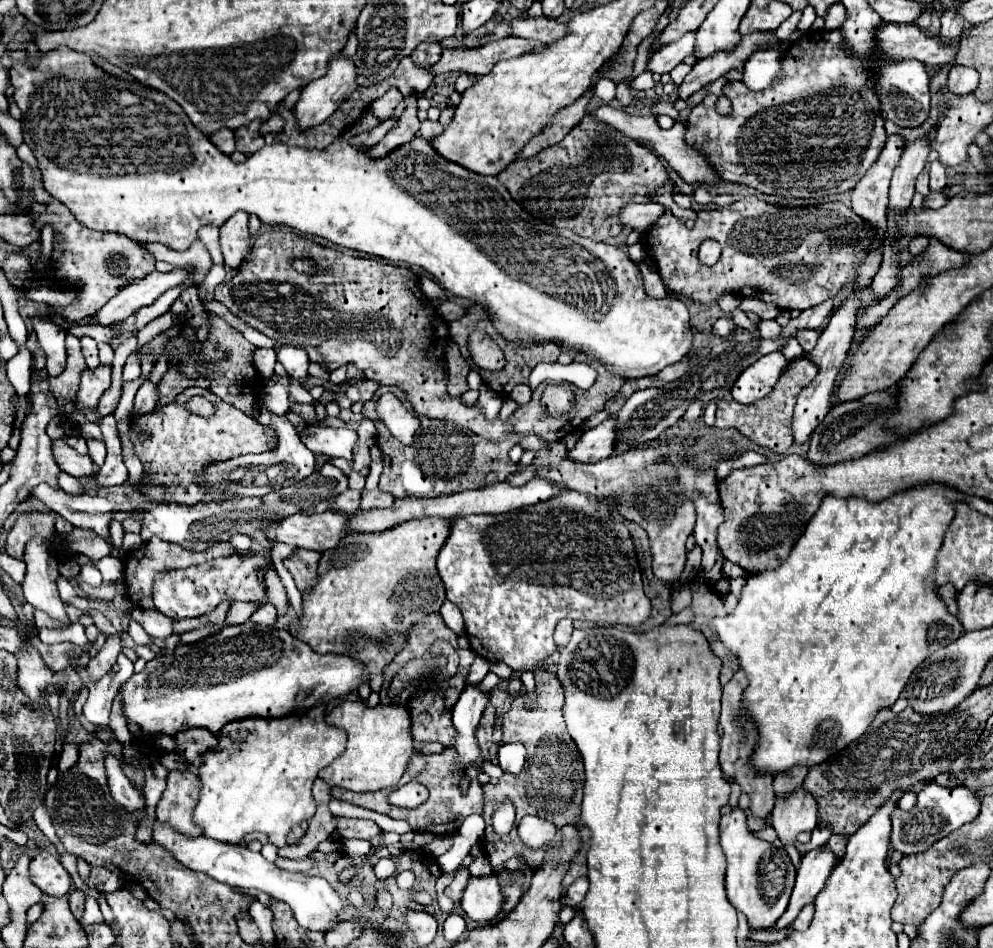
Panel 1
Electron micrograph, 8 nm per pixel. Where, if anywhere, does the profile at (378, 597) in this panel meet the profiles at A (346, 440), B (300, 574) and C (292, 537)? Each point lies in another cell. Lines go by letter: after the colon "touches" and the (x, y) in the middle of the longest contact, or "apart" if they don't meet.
A: apart
B: touches (317, 576)
C: touches (337, 543)

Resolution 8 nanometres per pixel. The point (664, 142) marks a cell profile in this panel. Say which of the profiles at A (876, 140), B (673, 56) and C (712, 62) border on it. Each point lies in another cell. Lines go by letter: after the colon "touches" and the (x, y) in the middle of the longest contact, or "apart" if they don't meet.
A: touches (693, 147)
B: apart
C: touches (694, 92)

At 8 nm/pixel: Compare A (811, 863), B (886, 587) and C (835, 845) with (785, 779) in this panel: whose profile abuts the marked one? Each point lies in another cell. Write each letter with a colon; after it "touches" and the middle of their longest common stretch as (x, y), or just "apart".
A: apart
B: touches (791, 769)
C: apart

